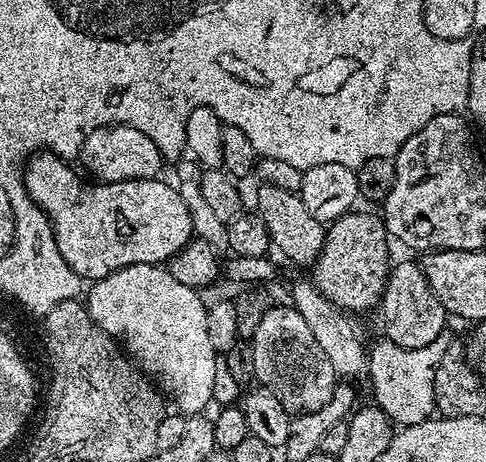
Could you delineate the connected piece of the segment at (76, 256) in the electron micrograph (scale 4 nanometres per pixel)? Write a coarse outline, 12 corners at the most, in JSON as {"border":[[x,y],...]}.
{"border":[[27,161],[27,196],[84,281],[162,265],[191,243],[162,179],[86,184]]}

